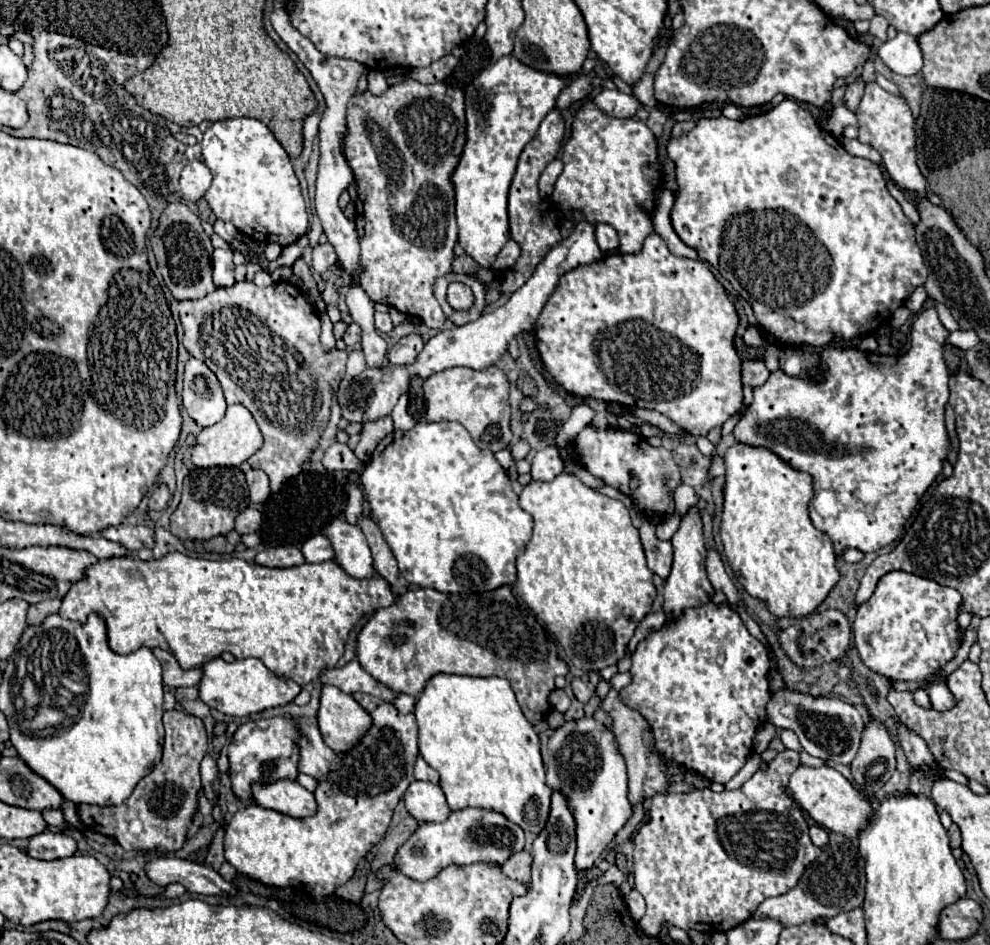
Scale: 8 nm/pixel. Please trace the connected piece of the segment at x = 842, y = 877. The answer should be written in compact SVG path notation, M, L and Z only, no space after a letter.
M831 833L829 837L829 845L823 849L819 859L805 869L799 885L785 895L765 899L751 915L753 919L775 919L781 925L799 925L807 921L833 917L839 911L849 911L863 903L865 863L857 851L857 839L847 839L839 833Z

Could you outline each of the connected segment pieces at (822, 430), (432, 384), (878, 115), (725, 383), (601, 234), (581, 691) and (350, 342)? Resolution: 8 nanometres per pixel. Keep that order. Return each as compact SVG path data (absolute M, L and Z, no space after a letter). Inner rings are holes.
M929 307L929 309L923 309L915 321L911 325L911 349L907 355L903 357L883 357L883 355L877 355L877 353L865 353L865 351L857 351L857 349L837 349L837 347L829 347L825 349L819 357L821 357L821 363L825 365L825 371L823 371L823 381L811 381L811 379L799 379L799 377L789 377L785 375L781 369L771 373L771 377L767 379L765 385L753 389L753 403L749 405L749 409L743 413L741 421L735 425L733 429L733 437L739 441L739 443L745 443L745 445L751 445L751 447L765 447L769 451L773 451L775 455L779 455L785 463L789 463L793 469L797 471L807 471L811 477L813 477L813 459L829 459L829 463L825 463L827 467L823 467L823 471L819 471L819 477L827 477L827 475L857 475L857 479L853 479L853 483L857 483L857 489L853 491L847 491L847 479L841 481L845 483L845 489L841 485L841 491L837 489L837 479L833 481L833 489L831 489L831 483L825 481L819 483L815 487L815 497L811 499L811 505L809 505L809 513L811 513L811 521L817 529L821 529L823 533L827 533L833 541L833 545L837 549L843 551L843 547L857 547L861 549L863 553L869 553L869 551L879 551L881 547L885 545L891 545L895 539L901 537L903 533L903 525L907 521L907 517L911 515L911 511L915 509L919 497L927 491L927 487L935 481L935 477L941 473L943 469L943 459L947 457L947 451L949 451L949 437L947 437L947 431L945 431L945 419L943 419L943 411L945 411L945 403L949 399L949 387L947 387L947 381L949 381L949 371L945 367L945 361L943 361L943 343L947 339L949 331L941 325L939 317L937 317L937 309L935 307Z
M467 367L445 369L431 375L425 385L427 399L427 421L457 421L461 423L471 439L481 449L501 451L511 441L511 407L509 407L509 383L501 369L489 367L487 371L473 371Z
M869 83L865 87L865 95L859 103L857 119L859 119L859 141L865 145L871 145L875 151L879 151L889 175L905 191L905 197L909 201L913 201L909 191L915 191L917 195L925 197L927 181L915 163L915 121L913 121L907 101L903 97L895 97L895 95L887 93L877 83Z
M653 233L639 253L611 253L565 273L539 315L537 347L543 365L565 391L579 397L655 409L681 429L693 435L707 435L741 409L741 359L733 345L737 323L735 307L711 267L705 261L673 255L665 241Z
M599 223L595 235L597 235L597 245L601 247L601 251L615 251L617 249L619 237L617 237L617 231L611 225Z
M573 677L571 679L571 689L575 693L575 697L581 701L581 703L587 703L589 697L595 693L595 687L591 683L583 683L579 677Z
M351 323L351 325L347 327L347 333L345 333L343 341L345 341L347 347L353 347L355 343L359 343L359 341L361 341L361 327L359 327L357 323Z

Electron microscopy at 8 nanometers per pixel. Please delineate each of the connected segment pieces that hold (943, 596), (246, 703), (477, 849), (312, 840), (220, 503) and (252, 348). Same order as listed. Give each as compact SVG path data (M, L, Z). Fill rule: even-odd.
M891 571L883 575L877 583L875 593L871 595L869 601L865 601L857 609L857 617L853 623L853 637L855 637L855 647L861 655L861 661L875 673L885 675L887 679L901 679L901 681L919 681L923 683L925 679L933 681L931 685L925 685L929 691L931 705L935 709L949 709L953 707L953 695L947 689L947 683L937 677L937 671L953 659L953 655L959 649L959 625L957 625L957 613L959 613L959 603L961 595L951 589L943 587L931 579L923 579L905 571Z
M221 657L211 659L209 663L205 663L203 667L203 677L197 685L199 689L199 699L209 705L211 709L217 709L225 715L233 715L233 717L247 717L251 713L259 713L263 709L271 709L277 705L285 705L289 701L293 701L301 687L285 677L275 675L273 671L269 671L263 661L259 659L235 659L231 663L223 661Z
M459 809L459 811L451 811L449 819L445 819L443 823L419 823L419 827L411 833L411 837L397 849L393 865L397 871L401 871L403 875L407 875L413 881L429 881L435 875L439 875L441 869L449 867L449 865L457 865L457 867L467 867L471 863L493 863L493 865L503 865L513 853L523 851L525 845L525 833L519 825L507 821L501 813L495 811L485 811L485 809ZM485 829L493 829L495 833L485 833Z
M381 703L373 713L373 727L361 739L361 743L347 755L341 755L343 769L329 773L327 781L321 781L315 799L319 811L315 817L295 819L277 811L263 809L259 805L247 805L233 815L225 829L225 859L247 879L259 881L271 887L299 887L307 885L317 897L331 895L337 887L347 883L359 859L363 859L385 835L391 815L405 789L413 781L413 761L419 755L417 749L417 721L413 713L399 713L393 703Z
M207 467L193 469L183 481L183 493L177 509L171 513L169 531L185 541L199 539L209 541L217 535L227 535L235 527L235 517L249 507L249 489L245 483L245 475L237 467Z
M243 281L227 289L217 287L213 293L195 301L181 301L177 309L185 329L185 349L195 359L201 359L217 375L225 391L227 403L245 405L257 421L265 437L265 445L249 457L249 465L253 469L265 471L271 479L271 491L279 491L287 479L299 475L309 465L309 455L319 445L321 433L329 421L333 391L339 387L339 381L345 375L347 351L323 349L319 341L319 315L303 297L303 293L291 283L273 283L269 287L257 287L255 283Z

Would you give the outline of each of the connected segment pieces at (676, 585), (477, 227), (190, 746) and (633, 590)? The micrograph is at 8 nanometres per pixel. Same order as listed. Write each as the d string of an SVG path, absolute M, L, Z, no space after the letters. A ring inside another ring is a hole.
M693 505L685 515L681 515L681 525L673 535L671 543L673 543L675 557L673 557L673 569L665 581L665 593L663 593L665 595L663 609L667 613L667 619L677 617L685 607L699 607L707 603L715 593L705 573L705 537L703 537L701 511L697 509L697 505Z
M513 55L501 57L497 63L487 67L479 77L475 77L465 91L465 115L467 115L467 145L463 157L451 177L455 183L455 201L457 201L458 243L467 255L475 259L481 267L489 269L497 259L503 245L509 241L509 219L507 219L507 193L517 167L517 159L523 147L535 137L539 123L555 107L555 99L565 87L569 77L549 75L535 71Z
M177 709L165 711L165 745L163 745L163 761L149 775L145 775L131 797L119 807L97 807L97 805L79 805L79 817L83 825L91 831L111 835L123 849L135 851L179 851L187 841L187 829L191 827L191 819L197 813L197 793L201 791L199 763L207 753L207 733L203 721L195 715L185 715ZM141 819L143 833L131 835L127 831L129 821Z
M561 473L553 481L547 481L547 483L531 481L529 485L523 487L523 491L519 495L519 505L521 505L521 509L525 509L533 517L535 527L533 527L533 537L531 537L525 553L517 557L517 581L513 585L513 593L519 595L525 601L525 605L531 609L534 617L539 619L547 627L547 631L561 643L561 647L565 649L567 657L571 659L571 663L575 667L585 669L585 671L601 671L607 665L615 665L625 655L625 647L627 647L635 627L651 611L651 603L655 599L653 573L649 571L649 567L645 563L645 553L643 553L643 545L641 545L641 539L639 539L639 531L631 523L629 509L621 501L609 499L607 495L597 493L591 487L585 487L575 475L569 475L569 473Z

